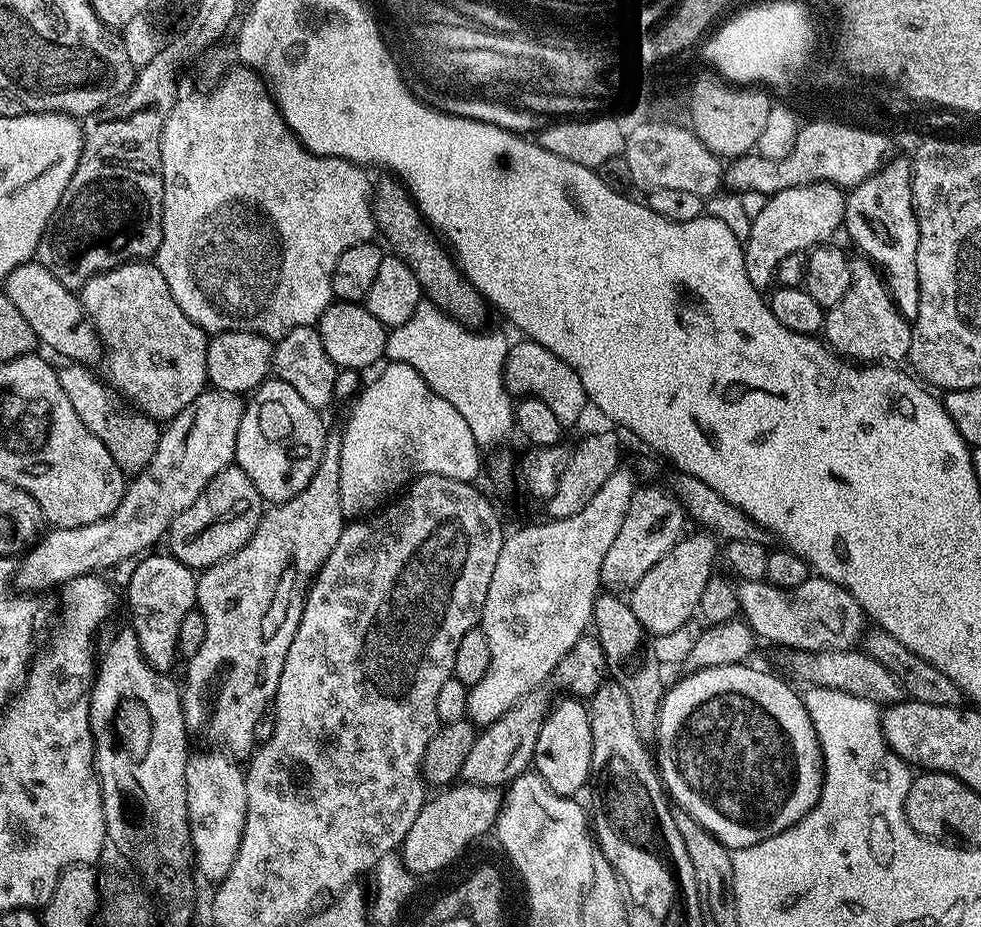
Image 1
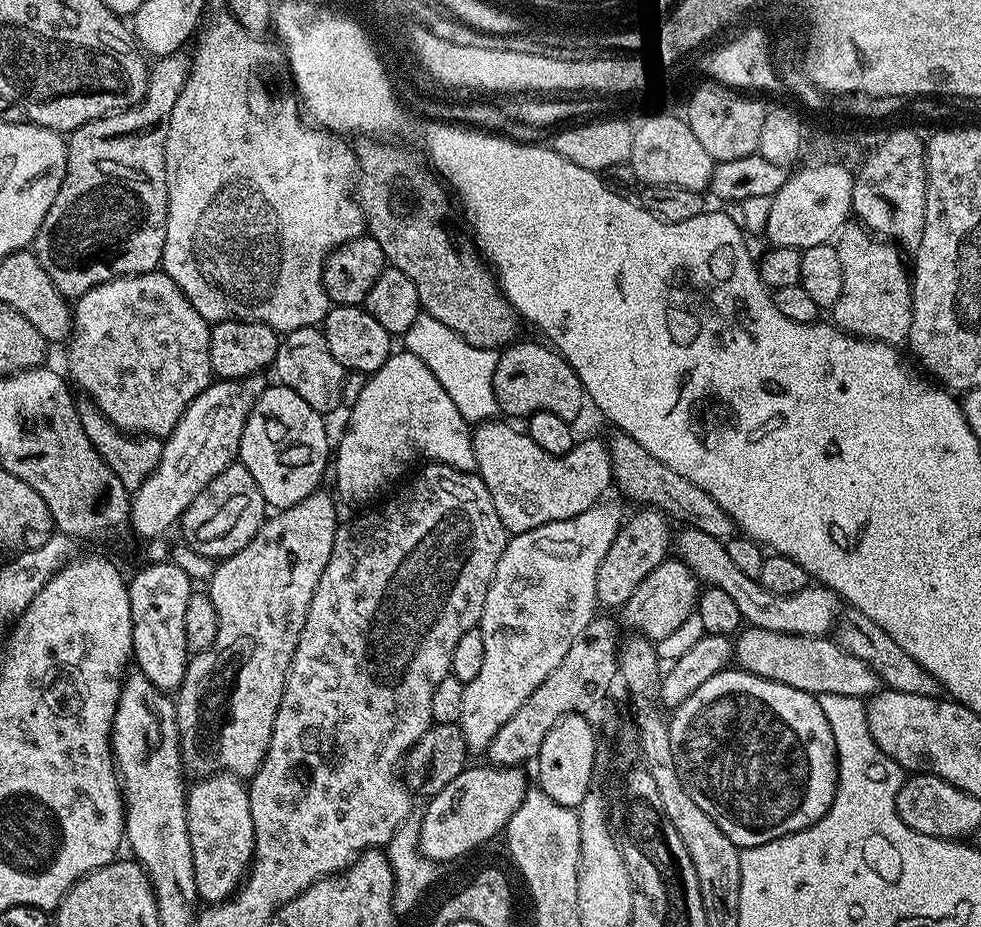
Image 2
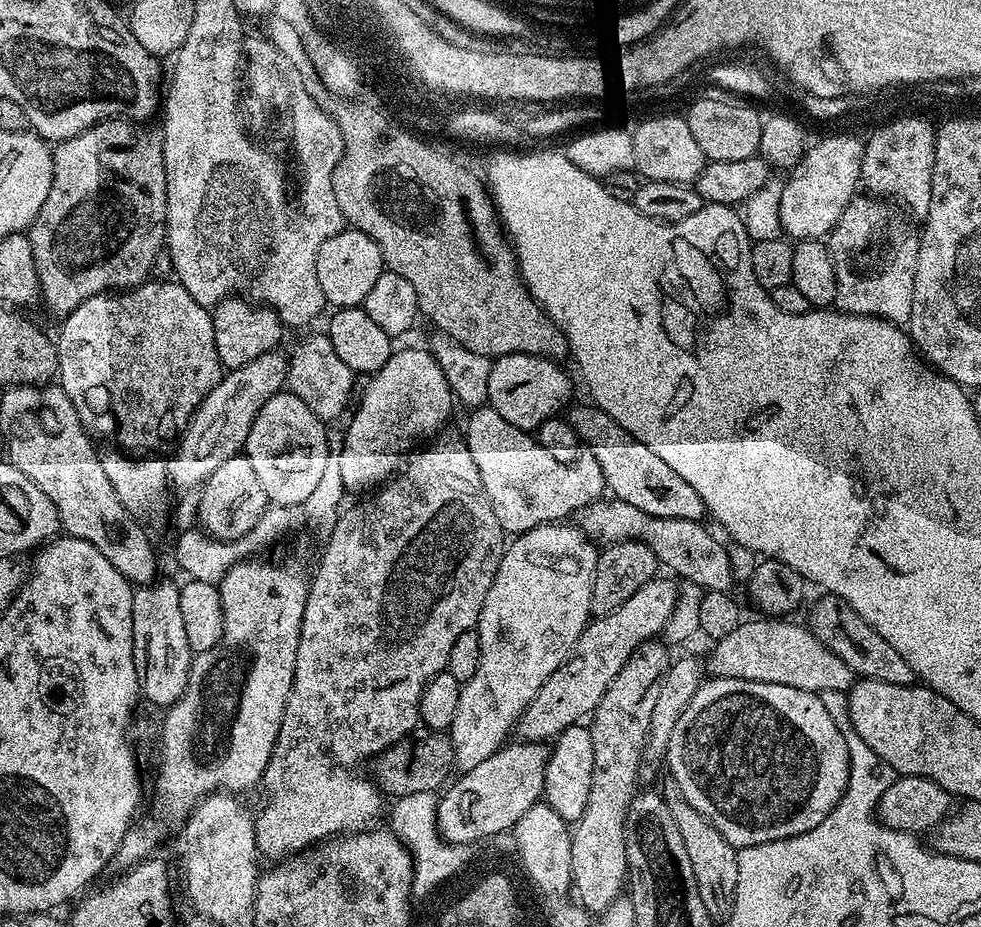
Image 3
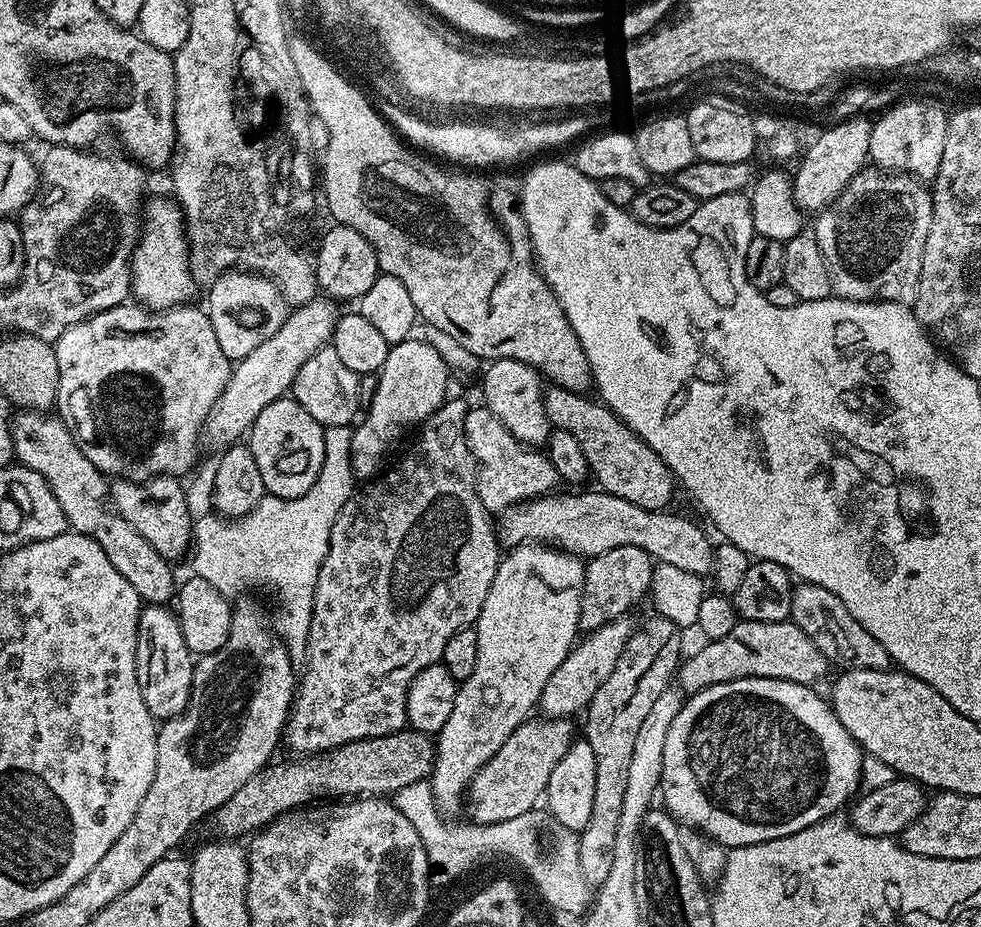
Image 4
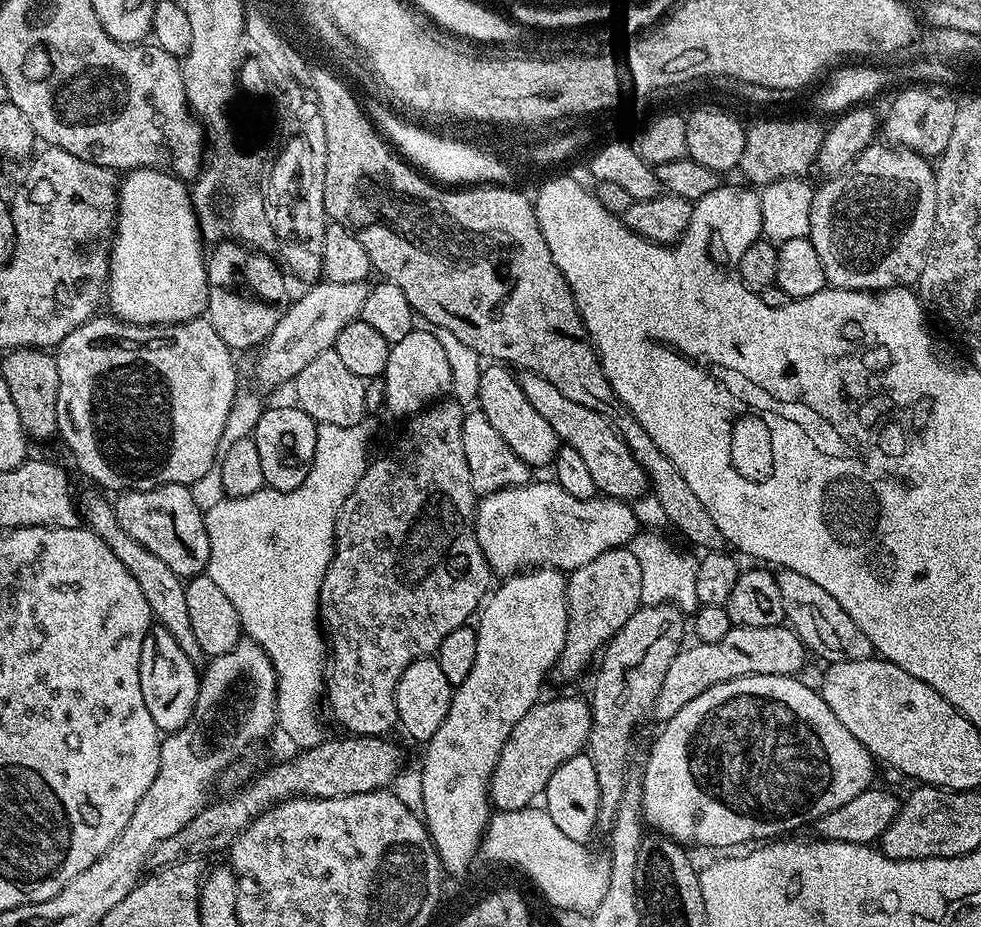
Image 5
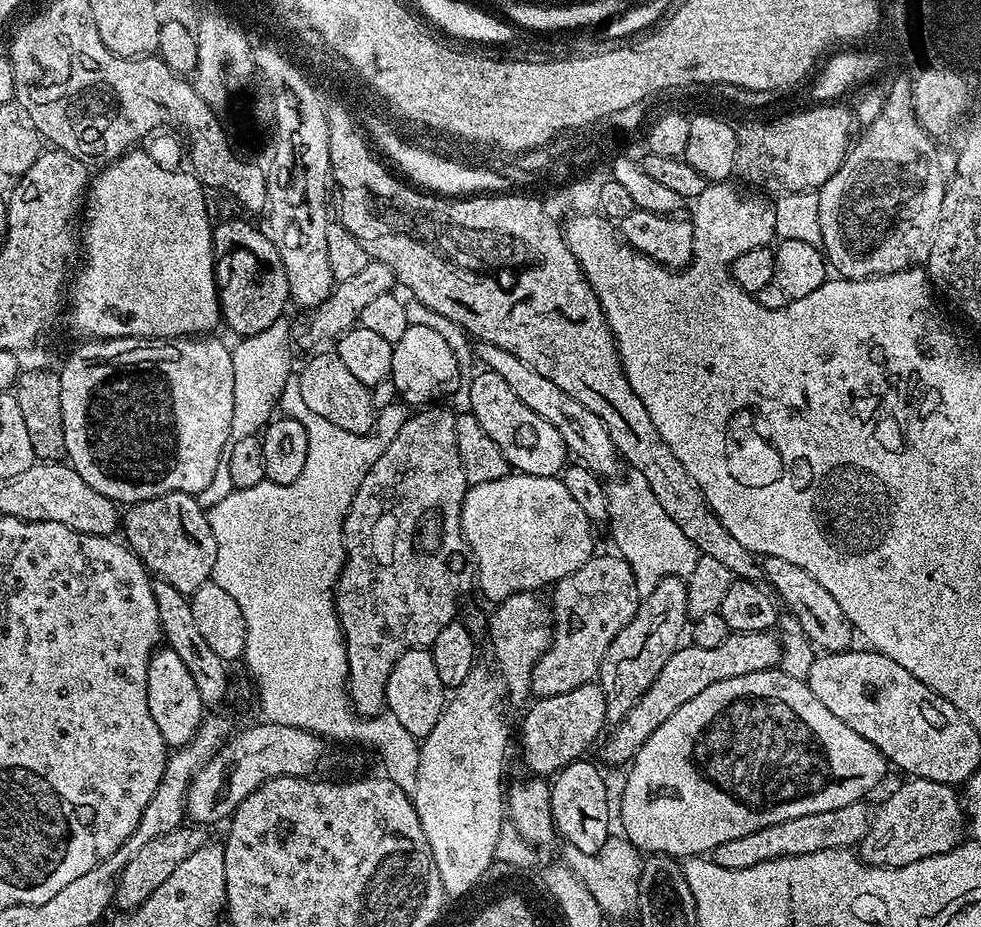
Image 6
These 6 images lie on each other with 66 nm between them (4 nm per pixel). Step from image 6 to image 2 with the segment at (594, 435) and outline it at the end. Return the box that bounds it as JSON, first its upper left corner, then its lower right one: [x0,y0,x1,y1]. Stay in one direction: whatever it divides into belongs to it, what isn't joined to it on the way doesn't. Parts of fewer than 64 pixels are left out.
[606,430,737,542]

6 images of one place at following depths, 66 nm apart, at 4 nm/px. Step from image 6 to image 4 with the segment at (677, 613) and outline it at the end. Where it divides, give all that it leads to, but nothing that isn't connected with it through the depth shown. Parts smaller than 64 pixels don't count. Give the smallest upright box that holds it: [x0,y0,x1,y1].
[578,614,682,886]

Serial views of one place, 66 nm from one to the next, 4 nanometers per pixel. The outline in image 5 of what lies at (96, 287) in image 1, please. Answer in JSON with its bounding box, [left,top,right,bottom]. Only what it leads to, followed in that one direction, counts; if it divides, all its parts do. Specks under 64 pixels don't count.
[54,314,238,494]

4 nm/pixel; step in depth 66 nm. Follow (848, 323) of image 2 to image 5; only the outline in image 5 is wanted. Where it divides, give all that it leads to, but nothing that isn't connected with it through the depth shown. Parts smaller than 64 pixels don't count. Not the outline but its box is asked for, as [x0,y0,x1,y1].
[807,142,936,292]

